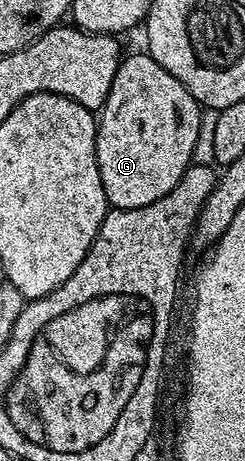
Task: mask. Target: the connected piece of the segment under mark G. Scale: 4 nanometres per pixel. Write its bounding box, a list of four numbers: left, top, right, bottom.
[97,54,202,211]

